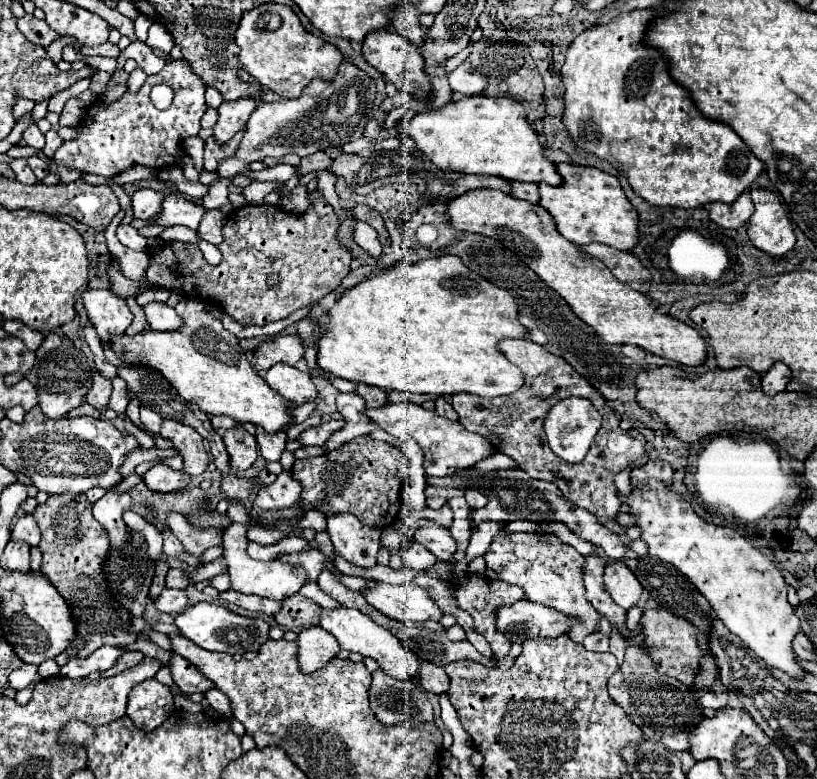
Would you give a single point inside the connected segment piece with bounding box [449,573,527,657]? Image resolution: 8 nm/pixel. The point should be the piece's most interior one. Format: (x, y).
(479, 596)

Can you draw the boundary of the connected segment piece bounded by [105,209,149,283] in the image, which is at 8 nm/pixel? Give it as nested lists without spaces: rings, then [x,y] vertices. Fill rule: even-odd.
[[[121,209],[119,215],[113,217],[113,221],[109,223],[109,227],[105,229],[105,243],[109,247],[109,253],[111,257],[117,261],[117,267],[119,271],[131,279],[131,281],[143,281],[145,279],[145,271],[149,267],[149,253],[143,251],[143,253],[137,253],[137,251],[131,251],[127,249],[125,245],[119,245],[119,239],[115,237],[115,231],[121,223],[121,219],[125,217],[125,211]]]

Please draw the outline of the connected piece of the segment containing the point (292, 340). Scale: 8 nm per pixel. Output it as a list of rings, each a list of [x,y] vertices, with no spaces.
[[[277,335],[269,341],[263,341],[255,349],[255,365],[261,371],[271,369],[275,363],[295,365],[305,355],[305,341],[299,335]]]

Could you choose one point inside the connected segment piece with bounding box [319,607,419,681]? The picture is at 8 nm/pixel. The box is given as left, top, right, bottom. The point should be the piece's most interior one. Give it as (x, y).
(355, 632)

